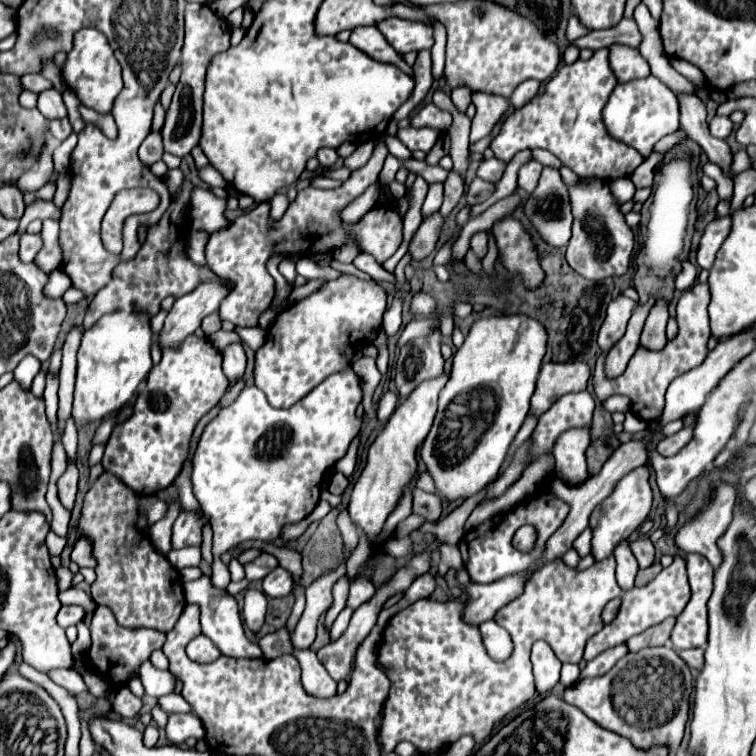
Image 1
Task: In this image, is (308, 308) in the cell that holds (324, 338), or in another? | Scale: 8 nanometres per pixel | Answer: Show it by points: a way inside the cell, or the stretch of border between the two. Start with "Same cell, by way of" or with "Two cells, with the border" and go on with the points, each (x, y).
Same cell, by way of (325, 322)

